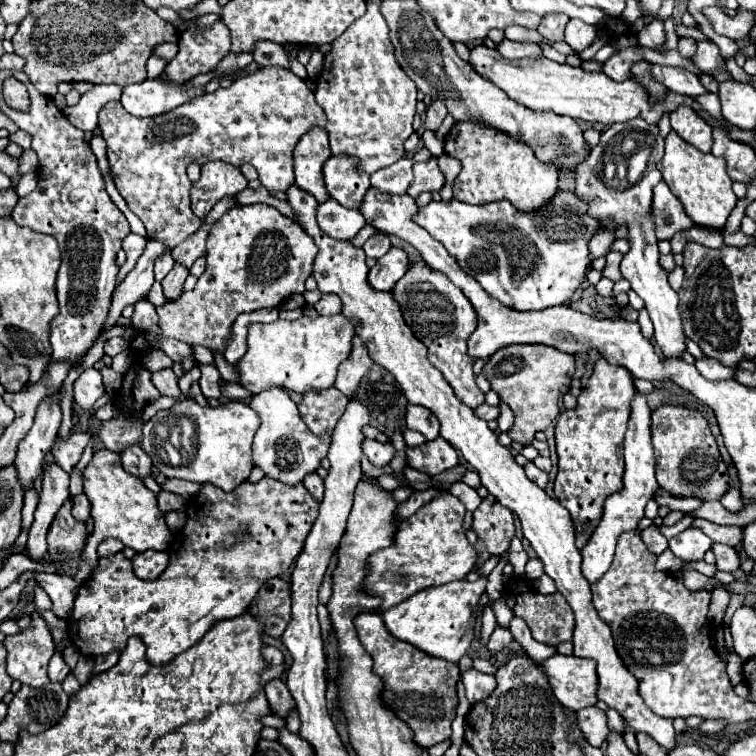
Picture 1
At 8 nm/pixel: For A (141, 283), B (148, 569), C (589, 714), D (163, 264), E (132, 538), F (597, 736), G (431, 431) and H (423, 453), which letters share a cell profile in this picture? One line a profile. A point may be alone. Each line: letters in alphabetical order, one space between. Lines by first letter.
A
B
C F
D
E
G
H

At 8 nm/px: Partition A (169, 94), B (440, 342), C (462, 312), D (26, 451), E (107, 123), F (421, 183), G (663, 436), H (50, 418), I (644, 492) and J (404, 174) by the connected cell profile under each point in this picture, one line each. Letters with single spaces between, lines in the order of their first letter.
A
B C
D H
E
F
G
I
J

